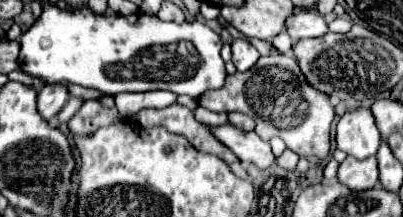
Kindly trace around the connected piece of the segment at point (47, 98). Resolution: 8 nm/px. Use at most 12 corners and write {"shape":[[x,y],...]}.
{"shape":[[44,85],[38,93],[38,111],[54,119],[68,103],[64,85]]}

